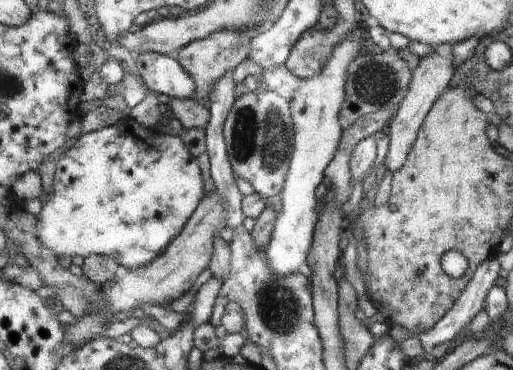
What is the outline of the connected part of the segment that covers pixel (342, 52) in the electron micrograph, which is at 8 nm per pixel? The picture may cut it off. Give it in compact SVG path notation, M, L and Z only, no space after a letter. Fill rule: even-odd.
M352 29L342 41L338 41L338 45L334 45L330 59L324 63L320 73L311 79L299 79L292 75L285 65L263 71L266 87L276 95L288 99L292 108L293 127L296 129L293 158L290 159L289 172L279 195L282 208L276 213L270 242L264 253L266 265L274 275L280 277L294 275L309 257L310 247L313 245L314 223L318 219L318 201L314 193L324 177L324 169L328 169L329 164L333 162L332 157L336 157L344 134L339 116L346 99L348 67L358 55L358 43L362 41L360 35L358 41L354 41L354 35L358 35L356 29Z

